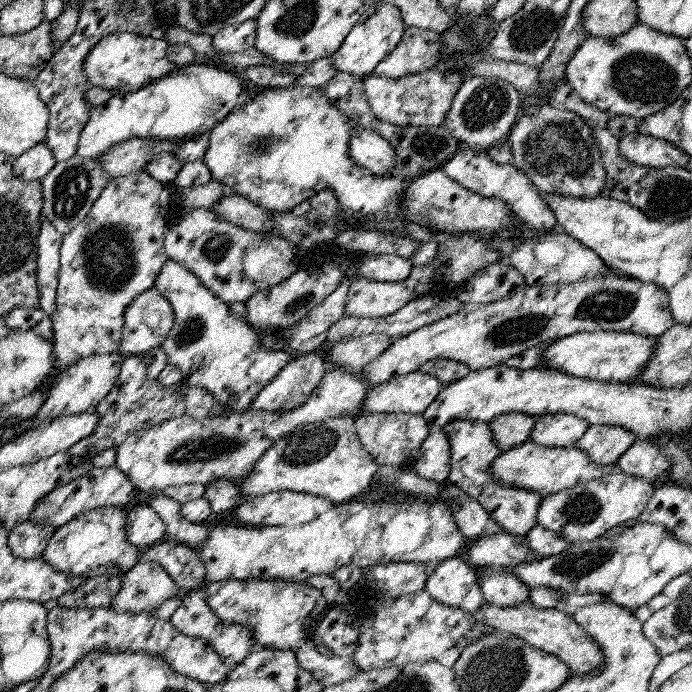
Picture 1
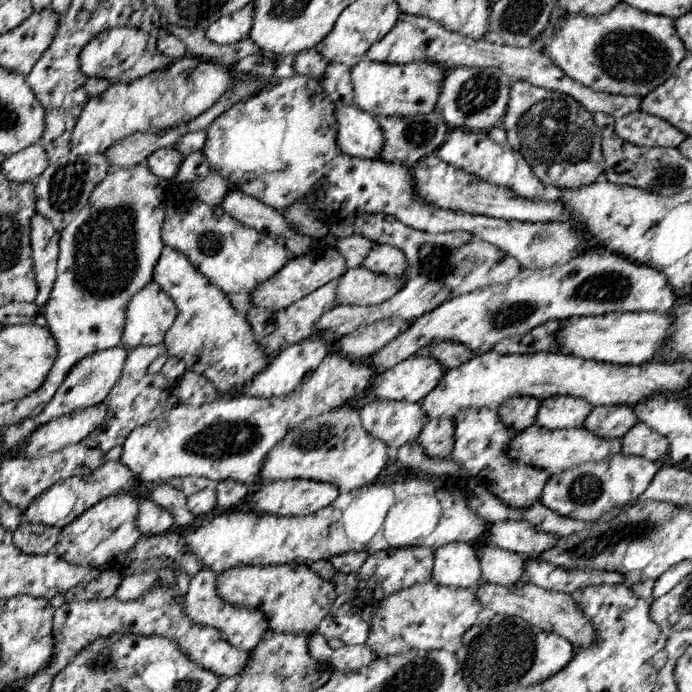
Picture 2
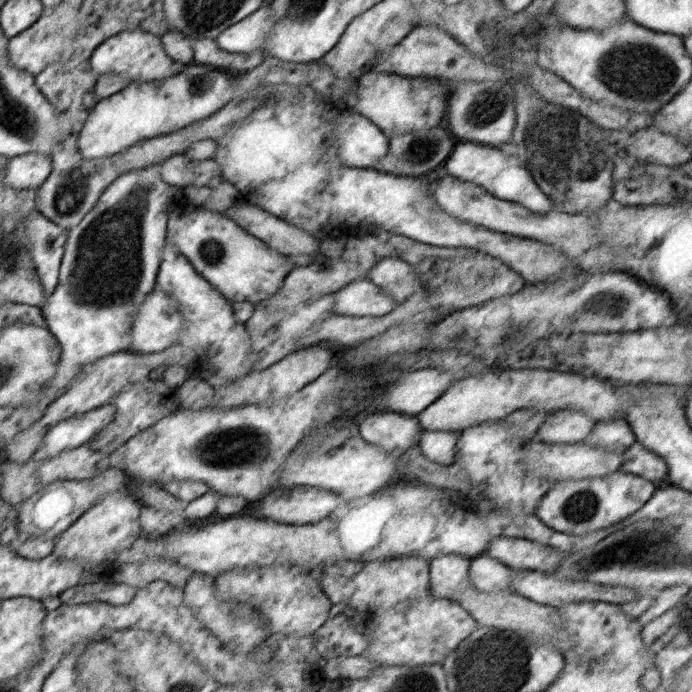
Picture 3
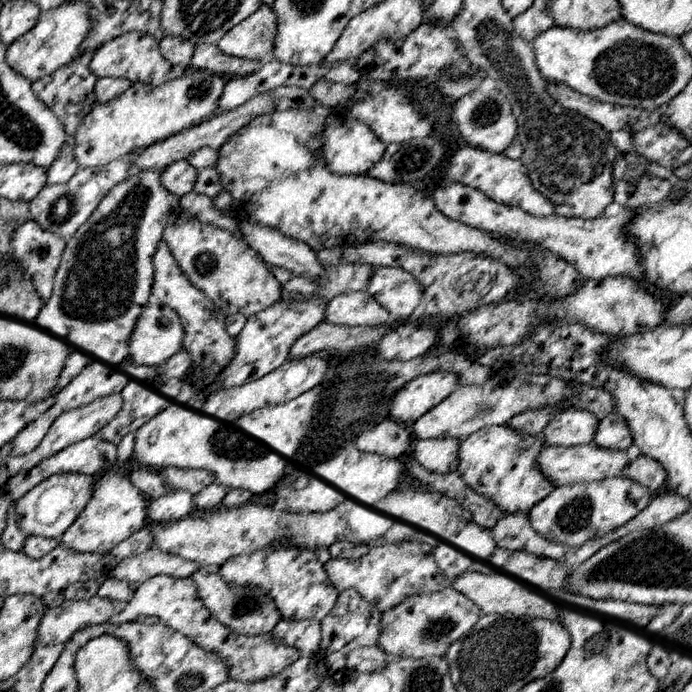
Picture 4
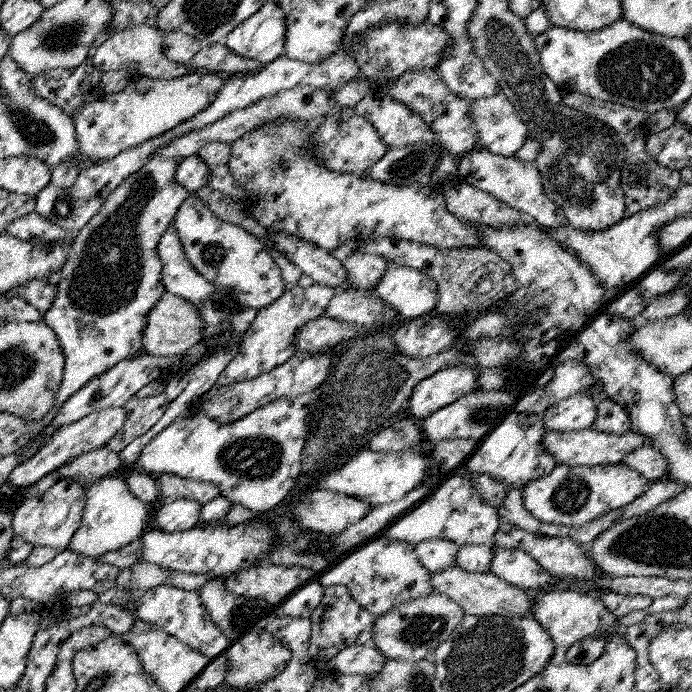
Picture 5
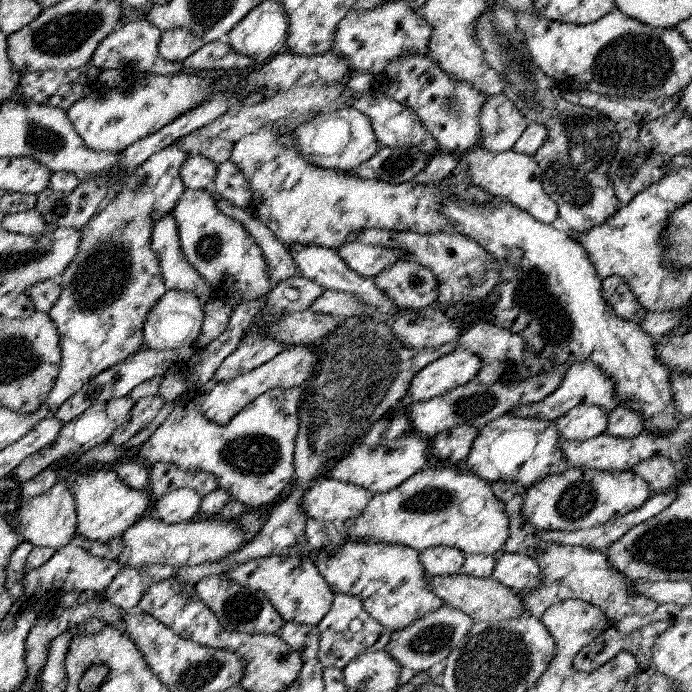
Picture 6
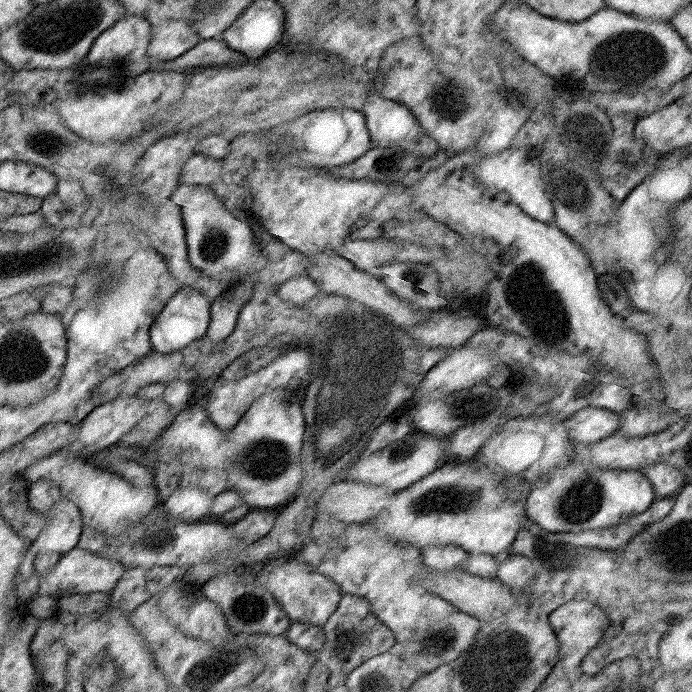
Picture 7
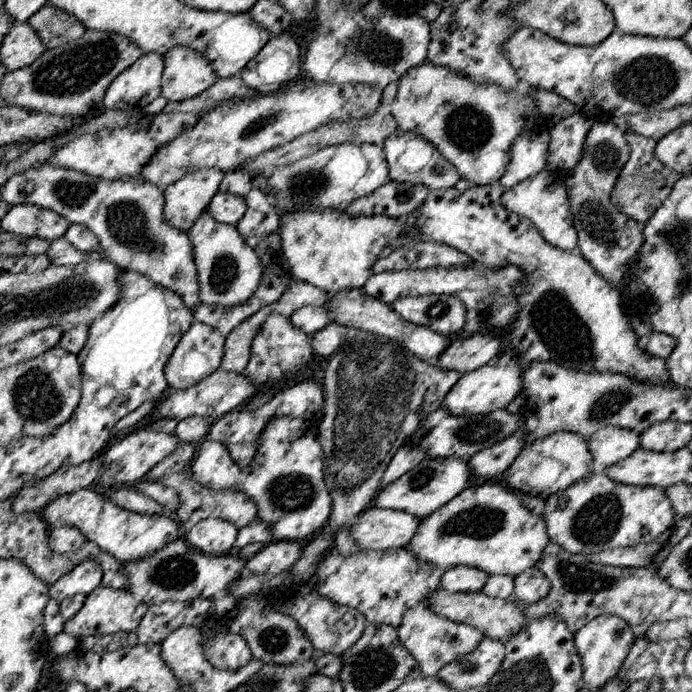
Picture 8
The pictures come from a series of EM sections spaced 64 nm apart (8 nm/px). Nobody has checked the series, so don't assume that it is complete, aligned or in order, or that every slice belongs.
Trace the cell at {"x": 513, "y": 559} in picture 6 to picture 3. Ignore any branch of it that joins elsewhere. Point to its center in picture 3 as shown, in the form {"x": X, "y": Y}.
{"x": 545, "y": 589}

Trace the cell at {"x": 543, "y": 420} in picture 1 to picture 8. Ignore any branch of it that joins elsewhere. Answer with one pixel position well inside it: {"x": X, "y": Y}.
{"x": 611, "y": 445}

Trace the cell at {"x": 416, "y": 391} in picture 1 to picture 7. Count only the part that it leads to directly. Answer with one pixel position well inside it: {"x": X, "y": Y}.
{"x": 465, "y": 368}

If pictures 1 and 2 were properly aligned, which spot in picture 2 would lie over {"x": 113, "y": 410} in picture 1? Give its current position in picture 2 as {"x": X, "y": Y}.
{"x": 114, "y": 405}

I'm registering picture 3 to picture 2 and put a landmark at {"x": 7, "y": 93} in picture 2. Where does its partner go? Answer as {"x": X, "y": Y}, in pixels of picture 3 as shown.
{"x": 15, "y": 95}

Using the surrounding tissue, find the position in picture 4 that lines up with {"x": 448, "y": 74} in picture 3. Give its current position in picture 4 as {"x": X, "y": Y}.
{"x": 446, "y": 78}

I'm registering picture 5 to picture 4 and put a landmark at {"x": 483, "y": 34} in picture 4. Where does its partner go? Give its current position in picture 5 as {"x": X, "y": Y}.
{"x": 489, "y": 36}

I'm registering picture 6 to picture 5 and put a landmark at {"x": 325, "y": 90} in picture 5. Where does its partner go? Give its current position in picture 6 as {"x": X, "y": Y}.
{"x": 322, "y": 87}

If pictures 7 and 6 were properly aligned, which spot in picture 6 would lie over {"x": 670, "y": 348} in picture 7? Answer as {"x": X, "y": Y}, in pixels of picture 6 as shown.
{"x": 676, "y": 350}

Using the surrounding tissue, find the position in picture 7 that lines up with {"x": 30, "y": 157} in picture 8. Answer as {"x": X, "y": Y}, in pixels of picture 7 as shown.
{"x": 12, "y": 111}

